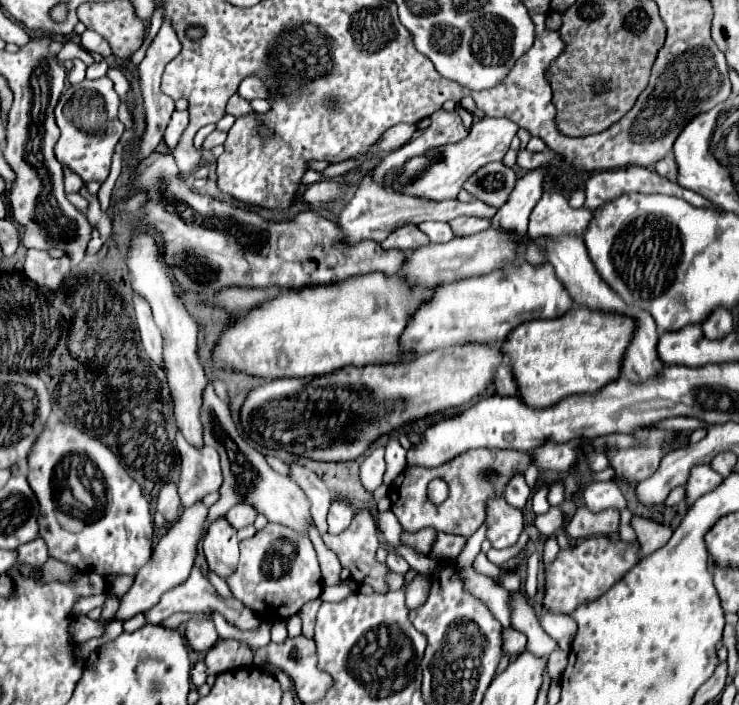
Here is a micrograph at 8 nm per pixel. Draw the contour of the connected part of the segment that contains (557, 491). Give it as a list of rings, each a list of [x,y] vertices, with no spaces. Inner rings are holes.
[[[553,483],[551,487],[549,487],[549,495],[547,495],[547,501],[549,501],[549,505],[561,505],[563,501],[565,501],[565,489],[563,489],[563,485],[561,483]]]

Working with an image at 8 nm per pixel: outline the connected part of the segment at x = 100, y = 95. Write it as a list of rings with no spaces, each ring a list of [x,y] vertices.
[[[109,77],[101,79],[83,79],[77,85],[69,85],[55,107],[55,119],[61,129],[61,137],[55,145],[57,161],[77,173],[85,183],[99,181],[103,183],[109,177],[111,157],[115,153],[115,145],[119,143],[125,125],[119,121],[119,95],[113,89]]]

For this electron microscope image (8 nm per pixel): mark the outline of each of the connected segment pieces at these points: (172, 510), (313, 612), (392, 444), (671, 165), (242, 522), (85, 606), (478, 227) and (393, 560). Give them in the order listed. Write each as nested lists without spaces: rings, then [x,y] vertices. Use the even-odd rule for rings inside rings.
[[[165,483],[163,489],[159,491],[159,497],[157,497],[157,511],[163,513],[169,523],[178,520],[182,511],[181,499],[179,499],[177,485],[175,485],[175,483]]]
[[[313,599],[309,601],[309,603],[305,603],[303,609],[301,609],[301,613],[299,613],[299,617],[301,617],[301,621],[303,621],[303,635],[305,635],[305,637],[313,637],[313,627],[315,627],[316,623],[317,609],[319,609],[321,603],[321,599]]]
[[[389,439],[387,447],[385,447],[385,477],[383,483],[391,485],[393,479],[407,467],[407,451],[401,447],[401,443],[397,439]]]
[[[671,155],[665,157],[665,159],[661,159],[661,161],[657,161],[655,163],[655,171],[661,177],[669,179],[669,181],[677,181],[677,165],[675,165],[675,159]]]
[[[239,503],[235,505],[233,509],[229,509],[229,513],[225,515],[225,519],[229,521],[229,525],[233,525],[235,529],[243,529],[247,525],[253,525],[257,517],[257,511],[251,507],[251,505],[245,505],[245,503]]]
[[[99,595],[99,597],[79,597],[73,605],[73,617],[79,617],[79,615],[87,615],[91,609],[95,607],[101,607],[105,601],[105,595]]]
[[[457,217],[449,225],[457,237],[467,237],[467,235],[489,229],[491,223],[487,219],[477,219],[477,217]]]
[[[389,545],[387,547],[389,549],[389,557],[387,557],[387,565],[395,571],[395,573],[399,573],[399,575],[405,575],[407,573],[407,569],[409,569],[409,565],[407,565],[407,561],[403,559],[403,557],[399,557],[399,555],[395,555],[393,553],[393,547]]]

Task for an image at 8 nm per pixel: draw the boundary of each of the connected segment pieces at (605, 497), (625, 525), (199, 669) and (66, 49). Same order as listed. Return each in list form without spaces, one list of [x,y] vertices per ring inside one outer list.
[[[613,481],[587,485],[583,489],[583,499],[585,499],[585,505],[591,511],[603,511],[603,509],[609,509],[609,507],[625,509],[625,505],[627,505],[619,487]]]
[[[625,509],[623,515],[621,515],[621,527],[619,527],[619,533],[621,533],[621,539],[623,539],[625,543],[637,543],[635,531],[629,529],[629,519],[631,519],[631,511]]]
[[[199,661],[199,663],[195,663],[195,667],[191,669],[191,681],[193,681],[195,687],[201,687],[201,685],[205,683],[205,679],[207,679],[207,667],[205,667],[203,661]]]
[[[65,41],[57,57],[59,57],[61,63],[63,63],[65,59],[81,59],[81,61],[85,61],[87,65],[91,65],[91,63],[95,61],[89,51],[85,51],[81,45],[77,45],[77,43],[73,43],[73,41]]]

